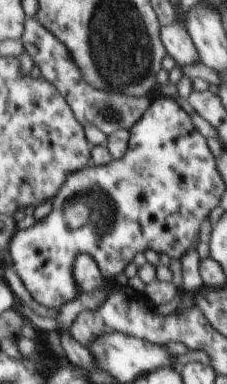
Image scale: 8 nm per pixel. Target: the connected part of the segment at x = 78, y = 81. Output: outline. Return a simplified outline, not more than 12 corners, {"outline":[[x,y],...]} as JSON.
{"outline":[[27,17],[25,51],[76,119],[109,136],[151,100],[85,82],[67,47]]}

